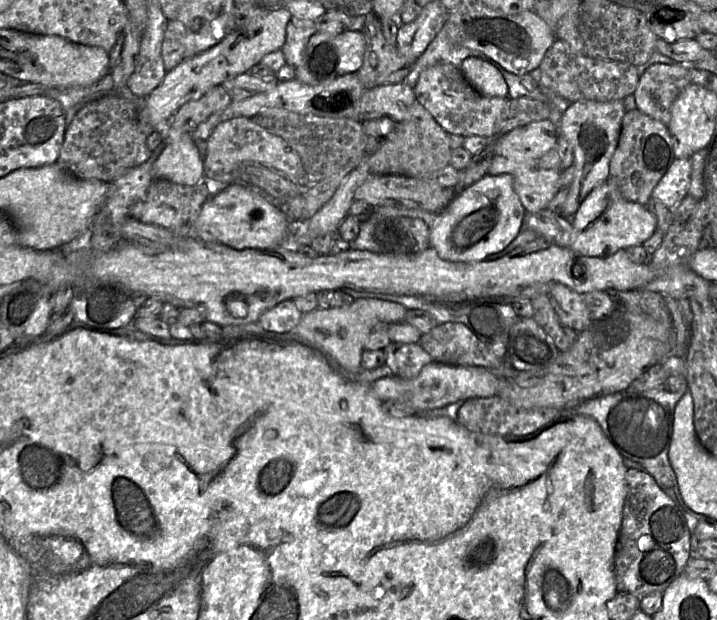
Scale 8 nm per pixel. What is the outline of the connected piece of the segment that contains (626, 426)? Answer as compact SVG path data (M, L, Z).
M670 354L662 362L669 373L662 386L644 392L623 390L594 397L581 402L564 413L577 413L593 418L601 427L604 435L613 443L620 454L633 460L650 474L657 485L671 495L682 510L697 519L685 504L677 484L677 478L669 462L669 446L672 437L672 424L676 404L688 391L686 381L686 362L684 357Z

